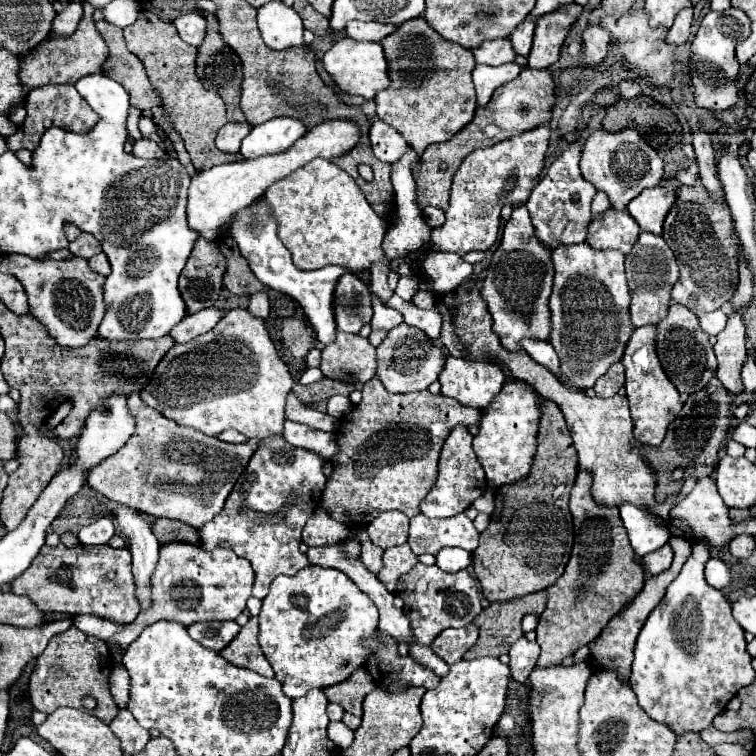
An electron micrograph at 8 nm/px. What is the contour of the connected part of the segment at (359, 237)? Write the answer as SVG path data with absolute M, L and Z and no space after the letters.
M314 158L310 164L294 170L288 178L272 184L264 198L274 210L278 238L290 250L296 268L318 270L326 264L338 264L362 272L368 270L372 262L390 262L380 252L388 222L372 210L354 178L330 160Z

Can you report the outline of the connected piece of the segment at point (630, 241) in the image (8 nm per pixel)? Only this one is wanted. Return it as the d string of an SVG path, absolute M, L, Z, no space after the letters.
M608 208L590 222L586 242L594 250L620 250L622 254L630 254L638 236L640 226L626 210Z

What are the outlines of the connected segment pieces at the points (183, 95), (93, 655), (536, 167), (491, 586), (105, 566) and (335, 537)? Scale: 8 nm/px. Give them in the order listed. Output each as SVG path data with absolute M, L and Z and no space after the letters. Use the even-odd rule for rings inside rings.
M140 12L138 22L124 30L124 38L126 38L128 50L136 54L140 60L144 60L150 82L158 88L164 100L164 108L168 110L174 128L184 138L184 144L192 158L194 168L200 172L200 170L208 170L222 162L242 160L240 154L222 154L214 146L214 138L218 130L228 122L226 104L216 92L210 92L202 86L200 78L196 76L196 52L198 50L186 44L178 36L176 26L162 22L154 12Z
M72 626L64 632L64 636L54 636L54 640L50 640L46 650L38 656L28 686L30 700L36 710L52 714L60 706L82 708L80 700L84 696L92 696L98 702L98 706L92 710L92 716L110 724L118 714L118 706L114 704L108 690L108 676L112 672L112 666L114 660L106 642L96 636L88 636Z
M546 122L524 134L502 140L490 148L474 150L464 158L452 180L446 222L444 226L432 230L432 244L436 250L446 250L464 256L472 250L492 248L498 238L502 206L524 206L534 186L540 182L542 170L546 166L544 158L548 152L550 132L552 128Z
M544 400L540 434L538 434L538 452L534 456L532 474L524 482L508 484L506 488L498 488L492 520L488 528L480 534L480 546L472 552L472 566L482 586L484 598L488 598L490 602L512 600L524 594L544 590L550 584L554 584L558 576L562 576L564 566L568 564L568 558L572 552L572 542L574 542L574 528L572 528L572 514L568 510L568 498L570 498L570 490L576 480L576 472L578 472L578 454L572 444L572 436L568 432L564 414L554 402ZM550 448L558 452L556 458L548 454Z
M44 544L30 564L30 568L18 576L12 582L12 592L20 596L28 596L38 610L44 614L48 612L64 612L64 614L94 614L100 618L106 618L116 624L130 624L138 616L138 600L134 596L134 576L132 576L132 556L128 550L118 550L110 546L76 546L76 548L66 548L64 544L58 546L48 546ZM114 572L114 580L108 580L106 574Z
M316 508L310 516L310 522L306 522L302 532L302 542L308 546L330 546L336 542L346 540L350 530L330 518L322 508Z

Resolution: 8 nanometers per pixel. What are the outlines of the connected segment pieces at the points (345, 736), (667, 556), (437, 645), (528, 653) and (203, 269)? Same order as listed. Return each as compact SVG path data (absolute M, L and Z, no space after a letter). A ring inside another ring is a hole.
M330 722L328 724L328 738L344 750L344 748L348 748L352 744L354 732L346 724L342 724L342 722Z
M664 544L664 546L660 546L658 550L650 552L650 554L644 558L646 576L656 576L656 574L668 570L670 564L672 564L672 558L674 558L674 552L672 552L670 544Z
M468 624L466 628L448 628L446 632L438 634L434 644L430 646L436 656L440 656L446 664L458 662L468 648L478 640L478 626Z
M524 636L520 640L516 640L510 646L510 670L512 670L512 678L516 682L526 682L530 672L536 666L536 660L540 656L540 646L536 642L526 640Z
M198 238L180 276L180 292L186 300L188 314L214 306L220 290L224 288L224 272L226 258L218 244L206 238Z

